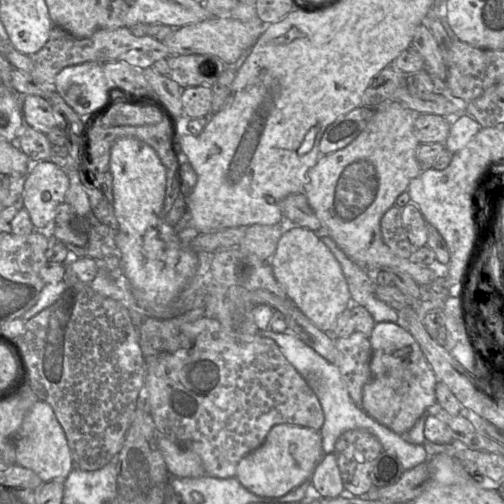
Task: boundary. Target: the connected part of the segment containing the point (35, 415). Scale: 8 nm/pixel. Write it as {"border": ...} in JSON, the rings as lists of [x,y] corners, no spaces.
{"border":[[[38,400],[29,409],[15,438],[16,464],[33,470],[43,482],[64,482],[74,468],[65,432],[52,407]]]}

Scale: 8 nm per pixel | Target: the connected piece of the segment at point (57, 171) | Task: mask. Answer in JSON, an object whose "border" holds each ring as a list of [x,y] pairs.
{"border":[[[34,161],[24,184],[24,208],[38,231],[47,231],[69,188],[66,172],[51,161]]]}

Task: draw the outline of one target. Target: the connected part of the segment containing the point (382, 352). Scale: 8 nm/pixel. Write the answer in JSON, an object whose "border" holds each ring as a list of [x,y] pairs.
{"border":[[[394,322],[376,323],[369,336],[371,379],[363,388],[362,409],[398,435],[406,434],[436,403],[438,379],[412,334]]]}

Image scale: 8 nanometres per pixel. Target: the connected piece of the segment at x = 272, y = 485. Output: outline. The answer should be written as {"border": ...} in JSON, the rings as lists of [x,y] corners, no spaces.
{"border":[[[277,424],[270,429],[262,445],[239,461],[235,478],[257,496],[280,497],[303,483],[310,482],[323,455],[319,430],[294,424]]]}

